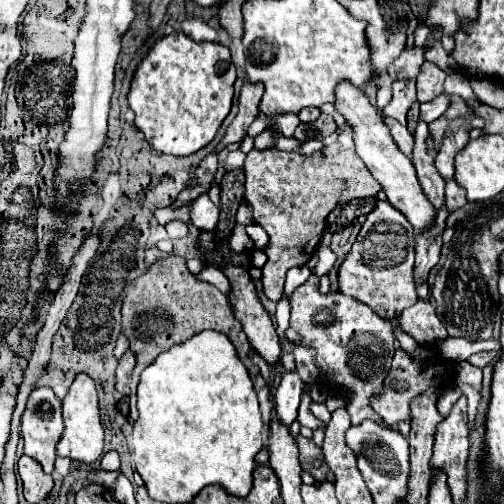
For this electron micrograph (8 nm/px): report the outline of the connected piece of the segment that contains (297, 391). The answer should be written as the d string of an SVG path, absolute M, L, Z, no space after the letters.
M287 371L281 377L279 387L275 389L275 405L279 419L285 425L291 425L297 419L297 409L299 409L299 399L303 391L303 381L297 371Z

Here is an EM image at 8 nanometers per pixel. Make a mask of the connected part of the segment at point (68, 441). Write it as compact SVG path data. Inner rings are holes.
M77 375L73 385L69 387L69 393L63 399L63 421L65 421L65 433L57 443L57 455L69 457L75 463L95 465L103 455L103 425L97 407L95 383L89 375Z

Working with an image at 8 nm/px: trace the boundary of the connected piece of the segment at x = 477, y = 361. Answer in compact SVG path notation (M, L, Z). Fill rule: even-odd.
M481 351L481 353L475 353L475 355L471 355L467 361L471 363L471 365L475 365L475 367L485 367L485 365L489 365L493 359L495 359L495 351Z

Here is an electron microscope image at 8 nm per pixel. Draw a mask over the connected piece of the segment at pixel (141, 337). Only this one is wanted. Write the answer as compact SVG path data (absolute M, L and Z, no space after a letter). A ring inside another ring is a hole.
M169 255L167 259L159 259L151 269L147 269L147 273L143 273L141 277L137 277L131 285L125 287L125 301L123 301L123 333L129 337L131 343L131 351L137 355L137 365L133 371L133 381L131 381L131 393L129 393L129 415L133 420L137 420L137 407L135 407L135 389L139 383L139 375L141 371L151 365L151 361L157 359L159 353L171 349L177 343L183 343L187 339L191 339L193 335L205 331L205 329L213 329L219 331L223 335L229 337L229 341L233 343L233 347L237 349L239 359L243 361L243 365L249 371L249 377L255 385L255 391L259 395L259 403L261 403L261 413L263 413L263 421L265 427L269 427L271 423L271 403L269 403L269 389L267 389L267 381L261 377L257 365L253 365L253 361L249 359L249 349L251 343L247 339L247 335L243 333L241 323L235 319L233 311L231 311L231 303L229 299L211 283L205 283L201 279L197 279L189 269L187 269L187 259L177 257L177 255Z

